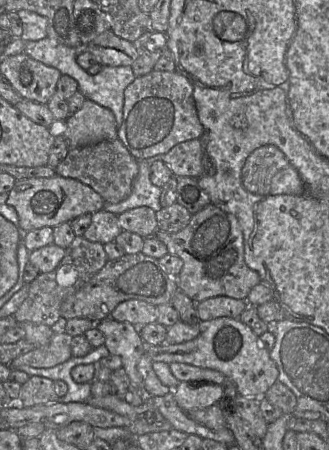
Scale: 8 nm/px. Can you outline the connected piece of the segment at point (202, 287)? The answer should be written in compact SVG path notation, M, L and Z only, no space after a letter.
M210 203L192 215L188 225L179 232L157 231L154 237L163 242L168 253L183 261L183 268L176 278L178 289L182 290L195 303L217 296L227 296L246 300L251 289L261 283L259 274L250 269L244 260L244 236L236 216L226 213Z

